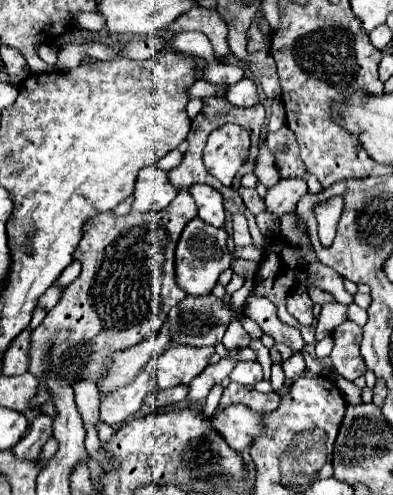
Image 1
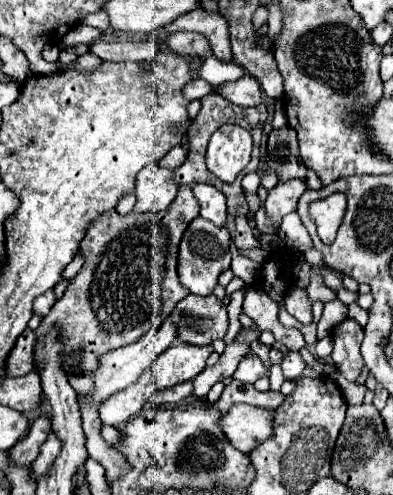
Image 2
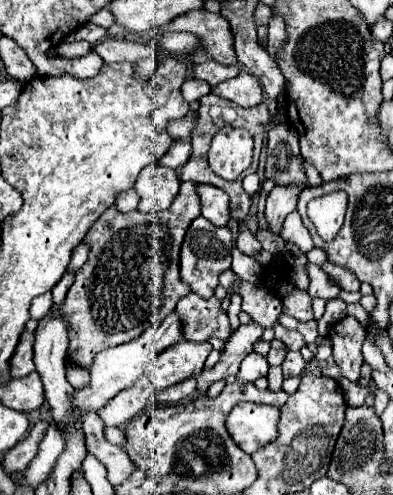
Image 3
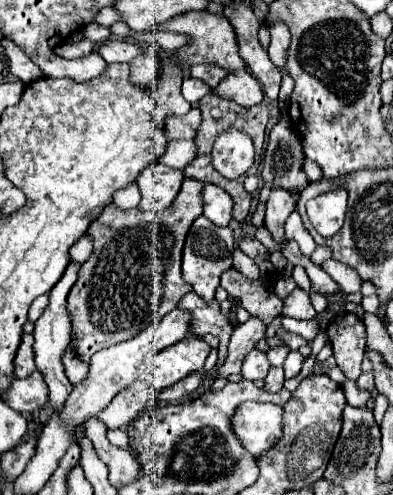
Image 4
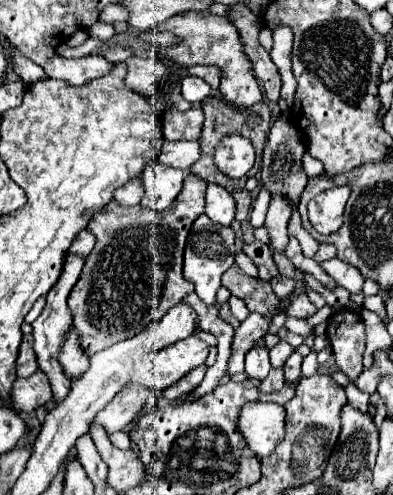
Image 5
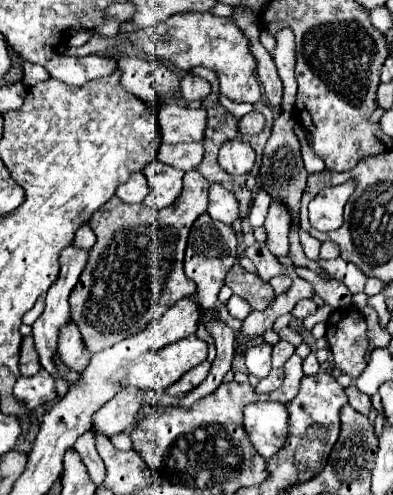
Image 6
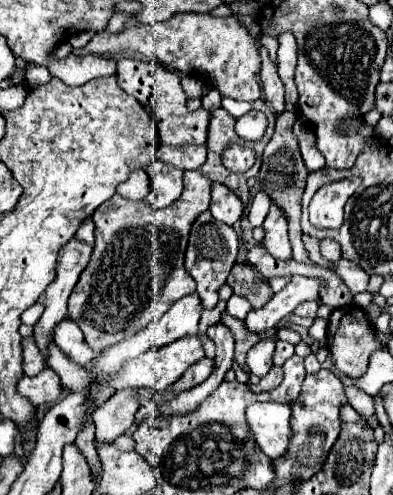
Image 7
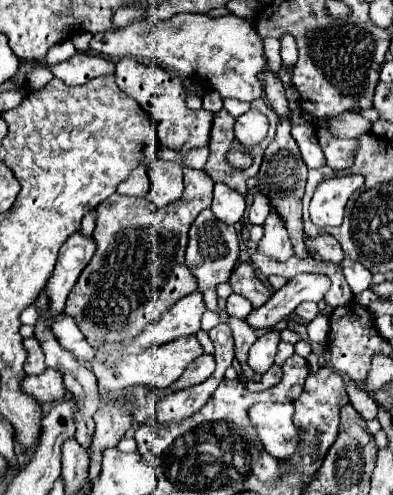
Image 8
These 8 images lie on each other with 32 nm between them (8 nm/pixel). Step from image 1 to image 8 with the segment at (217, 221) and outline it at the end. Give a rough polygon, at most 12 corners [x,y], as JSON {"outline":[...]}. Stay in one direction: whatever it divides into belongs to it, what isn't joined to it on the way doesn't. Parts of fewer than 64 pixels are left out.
{"outline":[[214,184],[210,210],[224,224],[236,224],[246,200],[226,184]]}

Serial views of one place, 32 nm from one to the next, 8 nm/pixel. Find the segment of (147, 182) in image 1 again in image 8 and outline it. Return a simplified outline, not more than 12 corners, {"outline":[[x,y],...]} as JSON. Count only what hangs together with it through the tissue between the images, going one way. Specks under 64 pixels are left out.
{"outline":[[174,162],[150,164],[146,200],[156,208],[182,196]]}

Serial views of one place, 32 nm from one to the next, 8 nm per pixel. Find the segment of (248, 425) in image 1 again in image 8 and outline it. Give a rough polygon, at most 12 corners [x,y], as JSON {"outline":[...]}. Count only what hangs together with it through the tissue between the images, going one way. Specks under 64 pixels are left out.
{"outline":[[252,404],[248,418],[278,460],[296,452],[292,404]]}

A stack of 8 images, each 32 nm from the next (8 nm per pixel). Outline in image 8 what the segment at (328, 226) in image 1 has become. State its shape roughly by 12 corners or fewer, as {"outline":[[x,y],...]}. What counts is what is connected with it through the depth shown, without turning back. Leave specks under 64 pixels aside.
{"outline":[[356,174],[320,182],[310,220],[341,225],[348,198],[364,178]]}

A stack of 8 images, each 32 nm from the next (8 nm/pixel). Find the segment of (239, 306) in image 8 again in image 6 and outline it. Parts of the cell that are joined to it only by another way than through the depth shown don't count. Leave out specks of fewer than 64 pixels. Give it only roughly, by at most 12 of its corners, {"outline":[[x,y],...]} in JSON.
{"outline":[[232,296],[226,306],[238,320],[250,314],[246,300]]}

